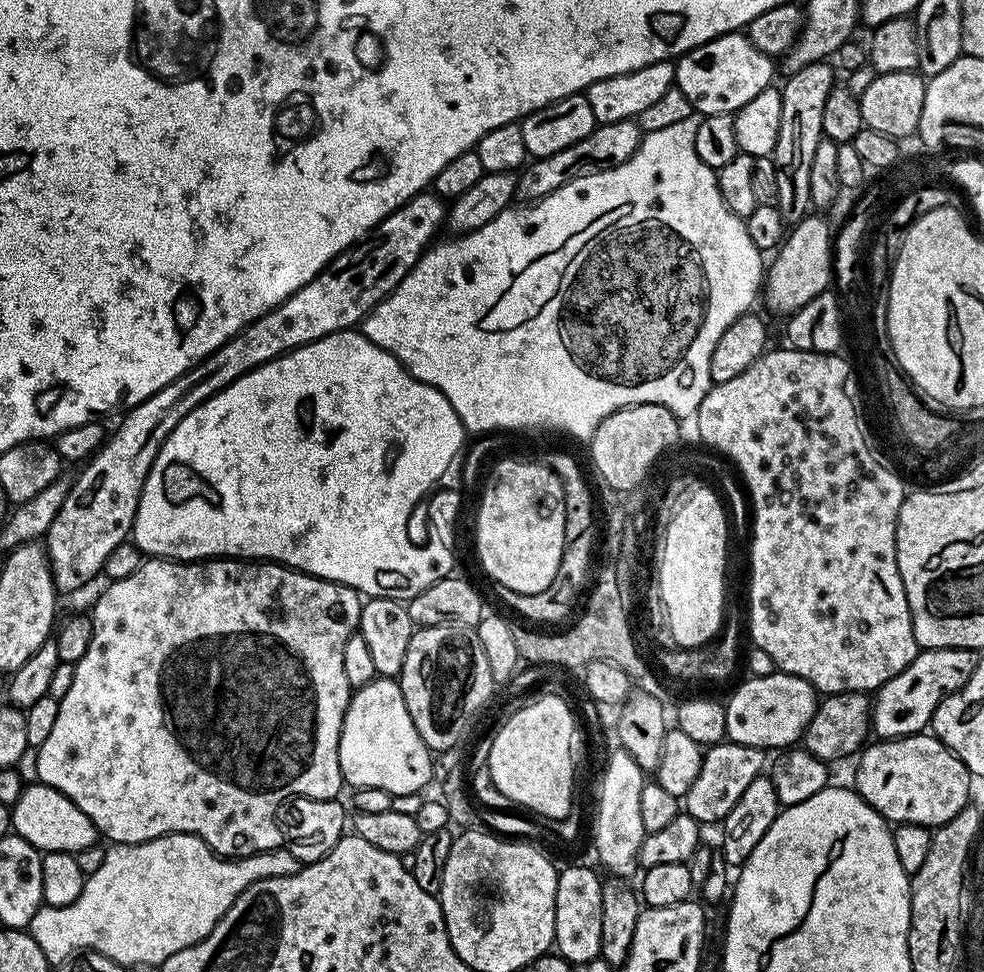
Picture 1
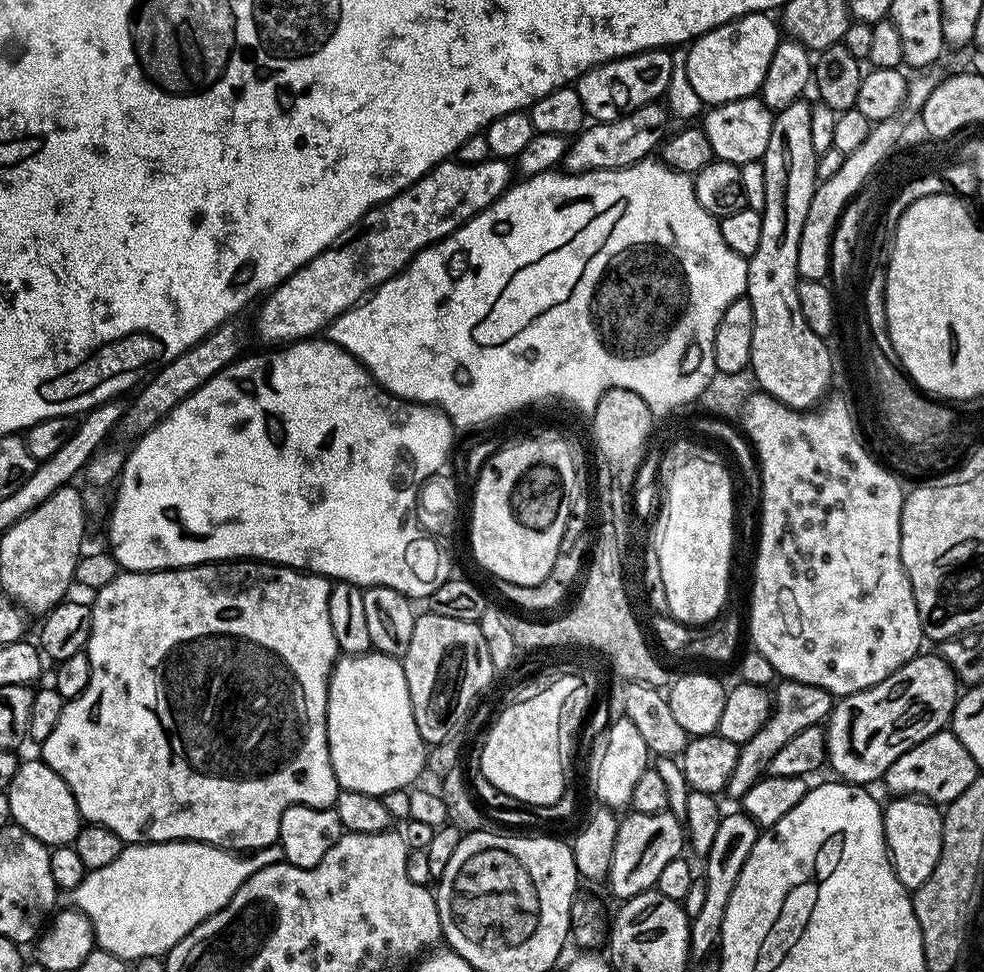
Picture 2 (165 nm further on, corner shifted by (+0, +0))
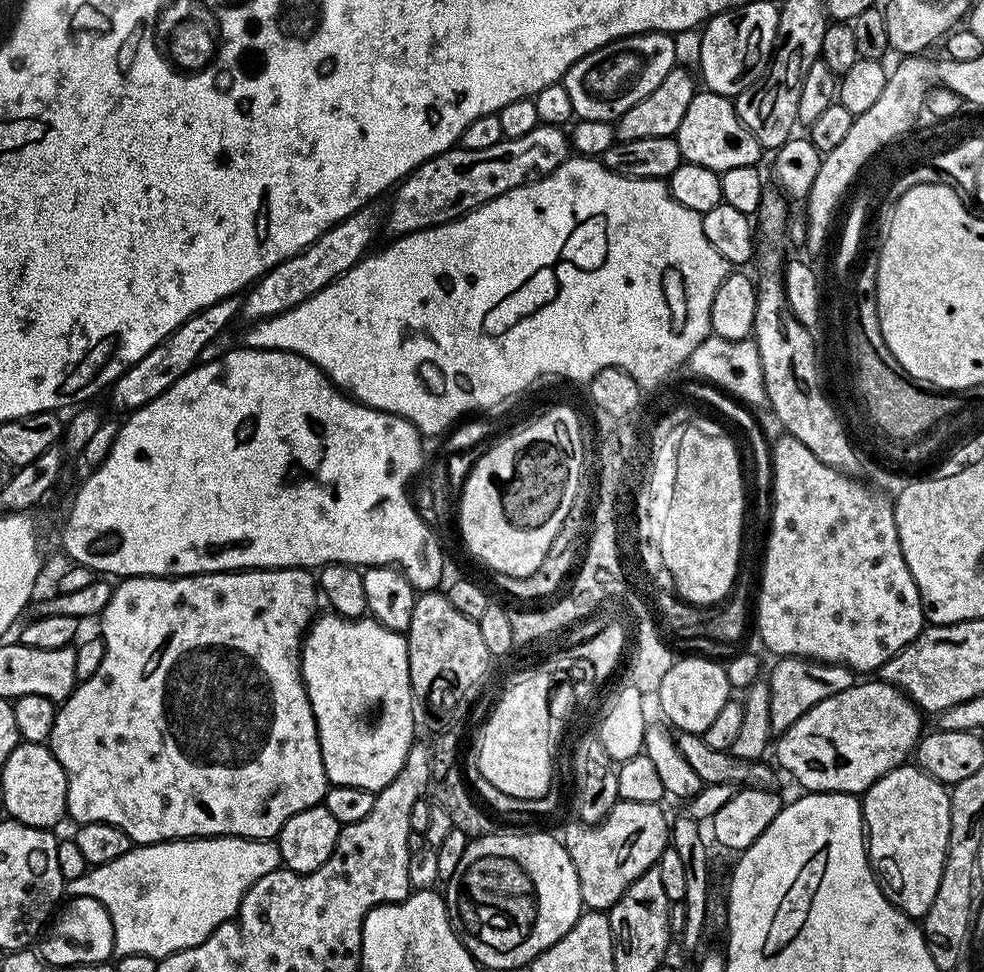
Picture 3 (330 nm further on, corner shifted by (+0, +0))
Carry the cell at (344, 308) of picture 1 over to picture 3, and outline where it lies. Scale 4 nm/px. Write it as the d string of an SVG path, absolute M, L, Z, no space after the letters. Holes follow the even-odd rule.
M540 124L534 130L530 130L530 134L522 134L522 138L510 138L509 140L500 140L495 146L490 146L486 150L466 150L465 148L459 146L453 146L448 149L447 152L438 154L434 158L430 158L426 162L422 162L418 167L412 171L408 176L404 177L399 184L396 185L394 189L394 195L396 197L392 200L392 205L386 208L386 228L392 231L391 235L393 237L405 236L411 232L417 232L423 228L433 228L439 224L448 224L451 220L459 220L460 217L465 216L467 212L474 211L475 208L480 208L486 202L490 202L494 198L498 198L502 194L506 194L512 188L517 188L523 184L529 183L541 176L548 176L554 169L559 166L563 160L569 159L570 156L570 136L563 127L554 124Z

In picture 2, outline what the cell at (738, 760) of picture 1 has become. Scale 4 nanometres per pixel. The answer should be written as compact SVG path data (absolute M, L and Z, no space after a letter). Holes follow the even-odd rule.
M781 679L775 688L776 696L774 692L774 703L771 705L764 727L758 730L758 734L754 734L754 738L740 745L738 766L734 766L734 774L730 776L727 795L742 798L748 793L750 786L757 784L767 773L770 758L774 758L774 754L778 754L778 750L782 750L782 746L786 746L786 742L790 742L794 734L798 734L798 730L806 730L806 726L815 724L823 725L832 713L834 698L818 686L806 686L802 682Z

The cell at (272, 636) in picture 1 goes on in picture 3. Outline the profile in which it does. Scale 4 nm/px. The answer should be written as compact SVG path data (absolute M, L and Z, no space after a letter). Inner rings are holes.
M258 568L234 572L206 572L199 576L173 576L171 578L166 576L130 576L121 579L112 589L112 597L106 606L106 610L101 612L98 617L98 623L100 623L98 635L106 646L106 654L102 654L102 666L98 666L98 670L90 679L79 681L76 687L72 689L72 693L68 695L67 700L59 705L56 714L56 725L52 731L50 747L52 753L58 758L68 783L67 815L69 817L73 816L77 825L89 824L90 822L110 822L110 826L118 826L122 830L126 830L126 834L130 834L132 843L136 846L141 844L163 844L165 840L190 840L206 836L241 836L247 840L271 840L279 837L282 826L291 816L321 803L330 785L322 762L322 750L320 749L314 710L310 706L310 698L304 685L304 675L300 673L300 649L304 643L304 637L318 612L316 596L318 600L318 580L307 568Z

